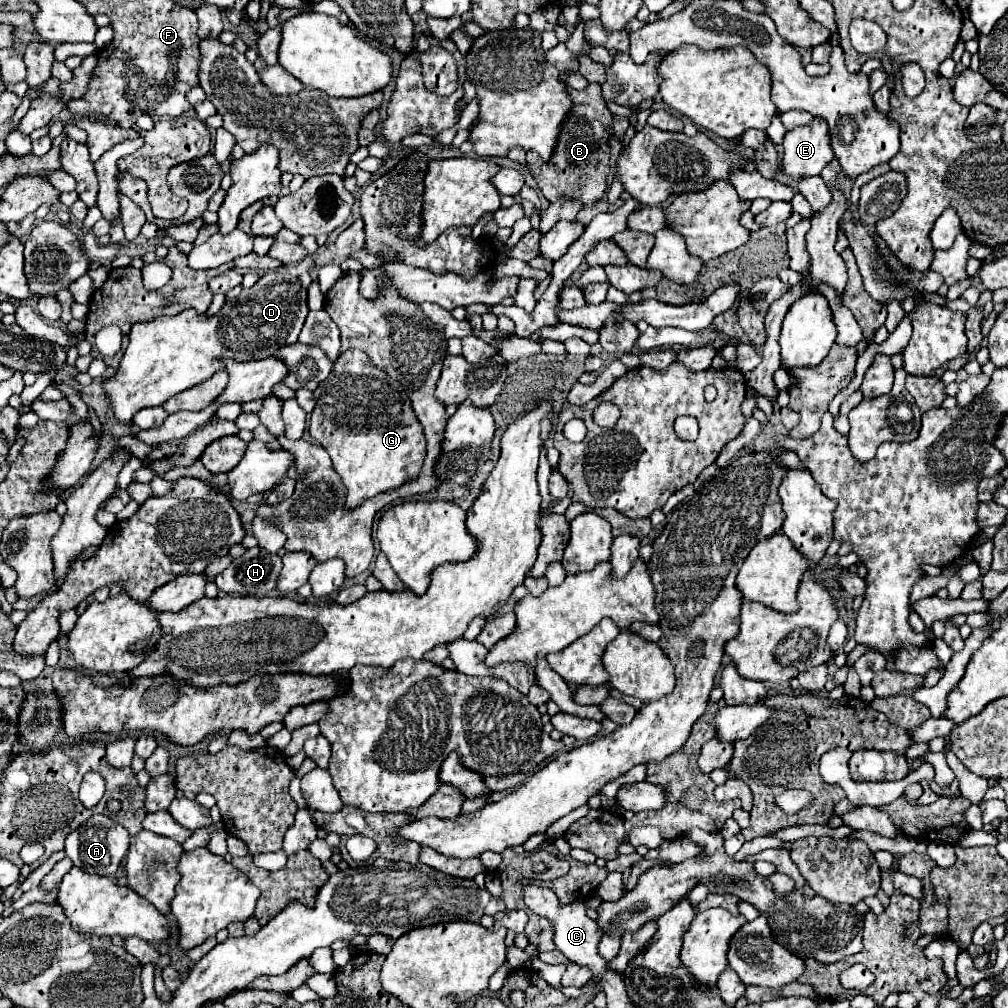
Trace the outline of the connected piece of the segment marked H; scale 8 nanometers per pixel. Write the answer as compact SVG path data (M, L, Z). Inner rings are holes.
M248 548L240 558L220 572L214 582L218 590L236 596L266 596L276 588L282 560L264 548Z

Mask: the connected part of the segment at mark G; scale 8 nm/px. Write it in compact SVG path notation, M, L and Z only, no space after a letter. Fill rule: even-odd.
M346 350L334 362L330 376L318 384L314 390L316 408L310 418L310 436L328 450L332 466L346 486L346 508L352 510L364 500L376 496L382 490L392 490L402 486L410 478L418 478L420 468L426 458L424 428L414 414L412 400L398 380L392 380L386 372L368 362L366 354L360 350Z

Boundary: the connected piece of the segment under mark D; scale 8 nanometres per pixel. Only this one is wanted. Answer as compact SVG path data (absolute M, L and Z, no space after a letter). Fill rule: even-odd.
M268 272L252 288L242 290L236 300L226 302L216 316L184 310L176 316L160 316L134 324L118 372L102 382L114 418L130 424L142 408L162 406L174 394L210 378L224 366L222 358L248 362L272 356L278 348L298 340L306 314L306 288L298 276Z

